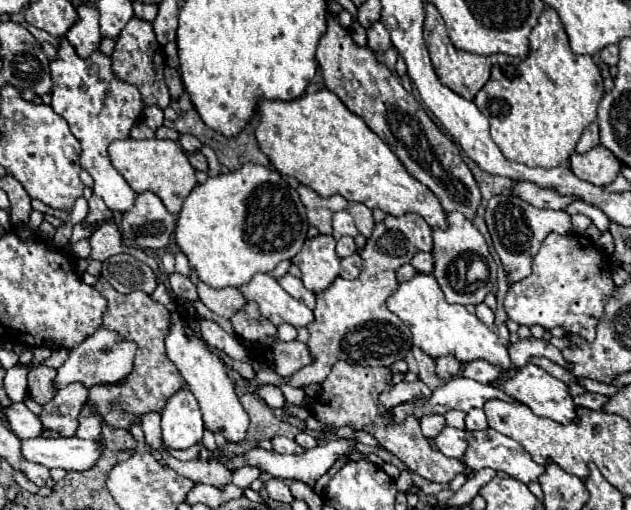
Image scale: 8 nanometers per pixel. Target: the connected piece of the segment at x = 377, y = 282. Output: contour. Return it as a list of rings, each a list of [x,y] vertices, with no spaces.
[[[406,213],[402,217],[386,215],[384,221],[376,223],[372,237],[360,253],[364,259],[360,277],[354,281],[334,279],[326,291],[316,295],[314,321],[306,325],[310,333],[306,345],[314,361],[296,371],[290,379],[282,379],[266,367],[266,371],[260,371],[250,383],[290,383],[294,387],[308,387],[312,383],[322,383],[336,359],[366,367],[390,367],[394,361],[404,359],[412,347],[412,335],[410,329],[388,311],[386,299],[396,291],[398,267],[410,263],[418,251],[426,249],[426,245],[432,245],[432,227],[418,213]]]

